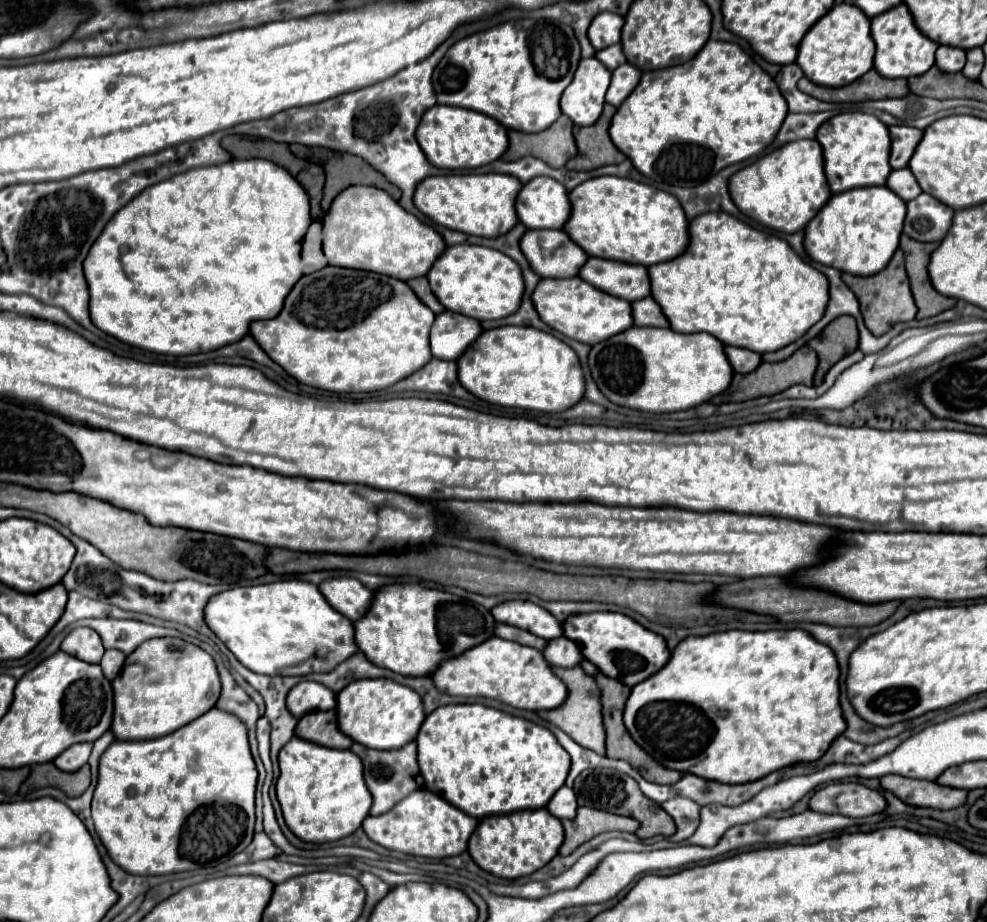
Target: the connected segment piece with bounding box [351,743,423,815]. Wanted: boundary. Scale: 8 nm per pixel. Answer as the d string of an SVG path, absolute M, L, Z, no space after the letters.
M353 743L351 751L363 761L363 767L365 767L365 783L373 795L371 815L389 811L399 799L403 799L411 791L423 787L423 777L417 767L417 743L409 743L395 751L377 751L377 749L369 749L359 743Z

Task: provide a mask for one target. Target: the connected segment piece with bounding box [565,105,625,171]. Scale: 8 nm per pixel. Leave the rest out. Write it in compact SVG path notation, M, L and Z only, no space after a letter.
M605 105L603 113L595 125L573 129L573 137L577 143L577 155L565 165L567 169L589 171L589 169L595 169L601 165L621 163L625 159L625 155L611 143L611 139L607 135L613 113L615 113L615 107Z

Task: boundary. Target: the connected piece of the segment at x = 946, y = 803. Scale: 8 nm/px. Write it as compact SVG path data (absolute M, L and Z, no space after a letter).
M885 775L881 777L881 785L893 791L897 797L901 797L909 805L933 807L933 809L961 807L965 805L967 793L969 793L965 789L939 785L937 781L911 779L911 777L901 777L901 775Z

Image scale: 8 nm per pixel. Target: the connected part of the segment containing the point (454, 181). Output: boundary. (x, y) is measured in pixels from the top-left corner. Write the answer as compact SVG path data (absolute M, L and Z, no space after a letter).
M437 175L425 179L415 189L415 207L433 223L477 237L501 237L517 223L515 199L521 191L521 181L511 175Z

